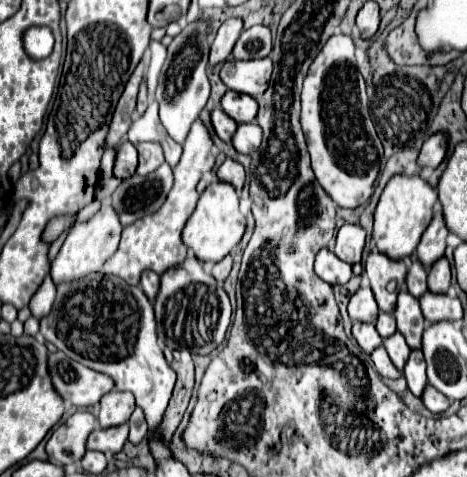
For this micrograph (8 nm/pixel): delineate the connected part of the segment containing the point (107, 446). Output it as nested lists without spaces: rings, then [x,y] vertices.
[[[128,424],[124,426],[114,426],[114,428],[98,428],[92,430],[92,434],[86,440],[86,448],[88,450],[100,450],[100,452],[110,452],[116,454],[122,450],[124,442],[128,438]]]

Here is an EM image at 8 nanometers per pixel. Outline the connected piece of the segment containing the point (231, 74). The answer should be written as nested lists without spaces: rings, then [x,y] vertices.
[[[272,58],[262,60],[248,60],[248,62],[224,62],[222,66],[222,82],[240,92],[250,94],[252,98],[258,98],[266,92],[270,76],[272,76]]]

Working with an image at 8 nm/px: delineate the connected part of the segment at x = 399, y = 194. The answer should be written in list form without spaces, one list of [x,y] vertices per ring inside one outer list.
[[[394,176],[386,184],[374,212],[372,240],[376,242],[378,252],[390,256],[390,260],[402,260],[412,256],[418,248],[418,240],[422,238],[424,228],[432,220],[434,202],[436,202],[436,192],[420,176]]]

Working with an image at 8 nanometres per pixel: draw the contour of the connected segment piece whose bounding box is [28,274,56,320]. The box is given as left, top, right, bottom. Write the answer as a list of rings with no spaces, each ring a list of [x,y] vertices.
[[[48,274],[46,280],[40,284],[40,288],[36,290],[36,294],[30,300],[28,308],[30,308],[30,312],[36,320],[46,318],[52,310],[52,304],[54,304],[54,298],[56,298],[56,288],[54,288],[51,279],[50,274]]]

